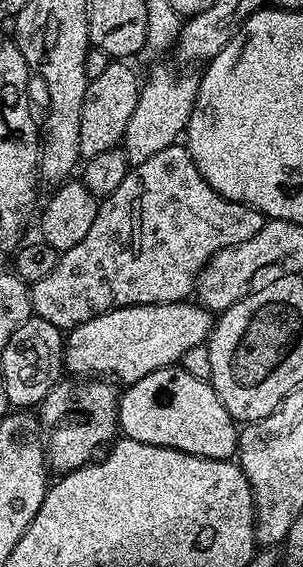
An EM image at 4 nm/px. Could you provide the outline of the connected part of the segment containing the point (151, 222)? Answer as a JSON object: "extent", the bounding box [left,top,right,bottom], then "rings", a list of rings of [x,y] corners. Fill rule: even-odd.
{"extent":[31,142,266,330],"rings":[[[178,142],[159,150],[147,162],[130,167],[119,190],[98,203],[91,230],[71,250],[60,253],[55,270],[31,285],[31,308],[51,326],[68,330],[112,308],[136,304],[176,304],[194,295],[203,266],[224,248],[255,238],[263,230],[266,217],[251,206],[223,198],[199,174],[188,147]]]}

